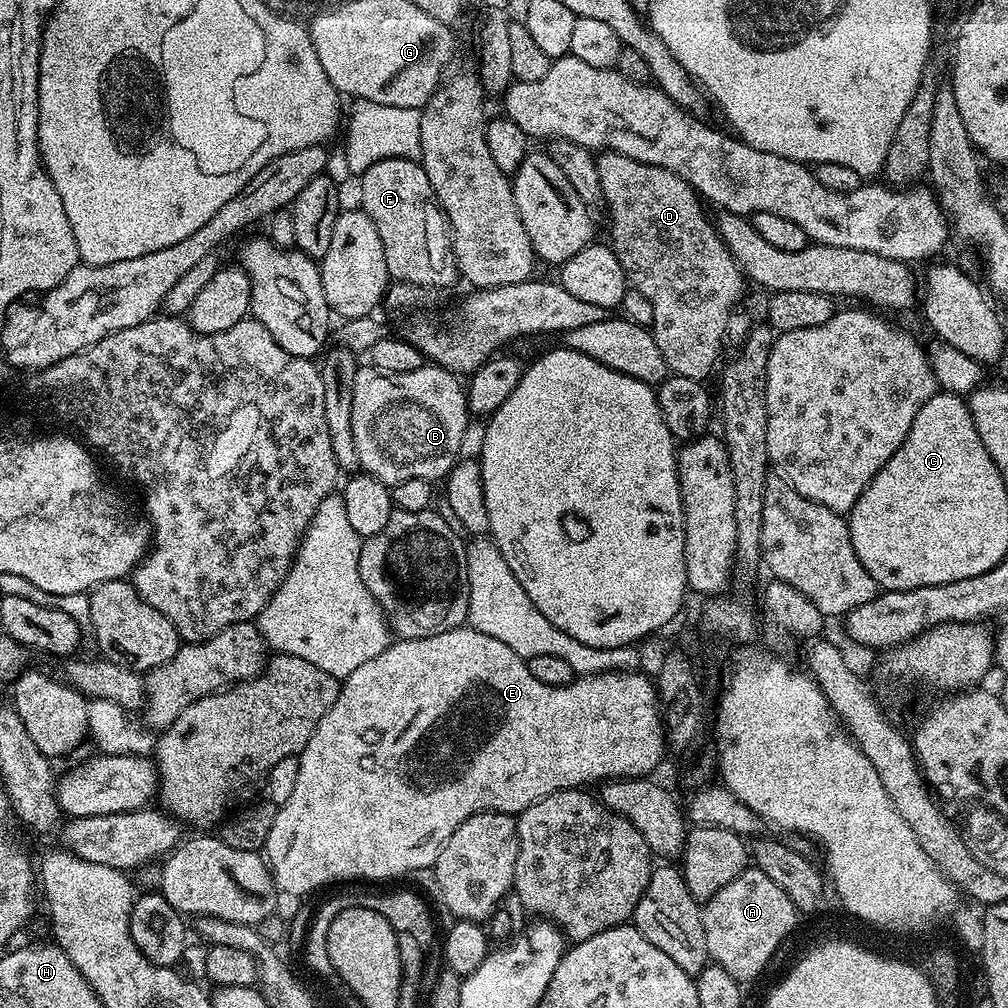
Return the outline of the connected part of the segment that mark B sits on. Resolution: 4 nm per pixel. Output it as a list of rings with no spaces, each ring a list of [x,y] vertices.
[[[435,366],[410,370],[410,374],[390,374],[379,372],[377,368],[357,367],[354,378],[352,425],[354,446],[358,446],[361,469],[389,486],[406,482],[410,478],[443,481],[458,463],[462,434],[470,419],[465,385],[459,384],[456,380],[459,380],[457,373]]]

